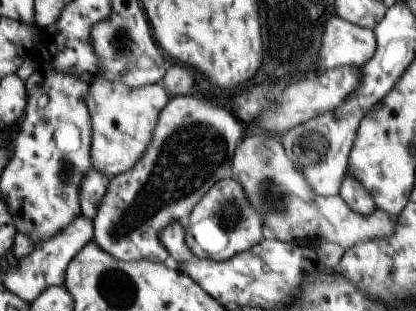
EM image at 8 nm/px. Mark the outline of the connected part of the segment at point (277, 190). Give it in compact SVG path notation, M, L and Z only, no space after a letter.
M250 131L249 134L251 136L242 136L237 143L231 158L230 177L239 182L247 202L261 216L264 226L273 230L277 239L299 245L304 239L318 239L346 249L375 238L383 240L393 234L395 222L391 222L387 212L374 208L371 214L361 216L349 210L338 194L317 196L305 182L303 174L293 168L278 137L271 138Z

